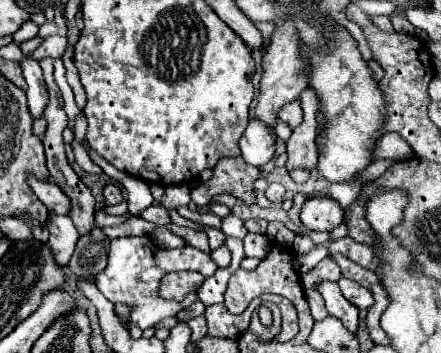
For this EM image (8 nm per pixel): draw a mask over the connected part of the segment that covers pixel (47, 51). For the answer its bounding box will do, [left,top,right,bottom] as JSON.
[30,35,68,61]

